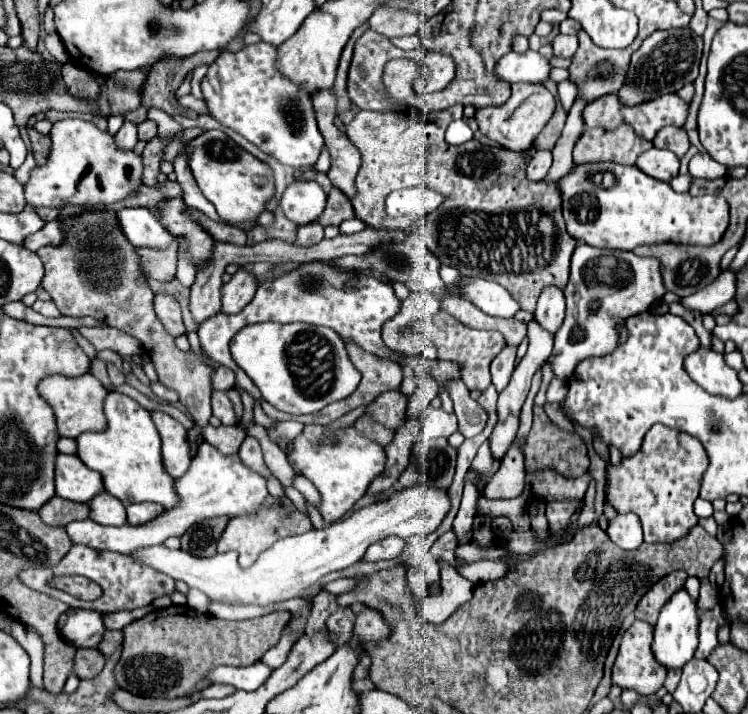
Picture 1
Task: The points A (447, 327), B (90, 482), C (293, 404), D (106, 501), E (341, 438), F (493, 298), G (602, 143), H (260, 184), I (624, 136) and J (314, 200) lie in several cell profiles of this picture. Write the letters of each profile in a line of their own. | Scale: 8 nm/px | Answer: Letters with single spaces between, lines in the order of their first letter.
A
B
C
D
E
F
G I
H
J

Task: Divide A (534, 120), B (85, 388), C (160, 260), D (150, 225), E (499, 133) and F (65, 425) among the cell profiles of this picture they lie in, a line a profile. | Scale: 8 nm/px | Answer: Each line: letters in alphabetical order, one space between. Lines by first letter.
A E
B F
C
D

